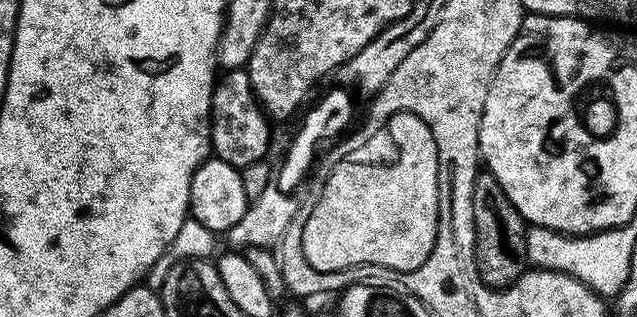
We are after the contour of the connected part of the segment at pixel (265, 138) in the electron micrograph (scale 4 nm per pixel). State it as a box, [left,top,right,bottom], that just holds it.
[211,69,271,168]

